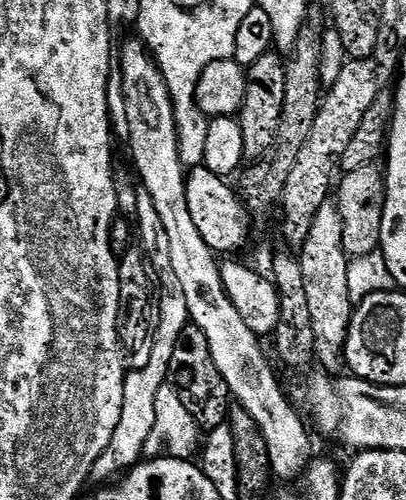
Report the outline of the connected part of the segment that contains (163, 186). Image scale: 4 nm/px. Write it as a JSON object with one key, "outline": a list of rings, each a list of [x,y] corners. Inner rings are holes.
{"outline":[[[134,40],[125,42],[123,50],[120,53],[118,50],[117,53],[117,75],[121,78],[121,87],[125,95],[125,115],[129,118],[126,136],[131,137],[131,161],[139,172],[138,184],[142,192],[153,199],[153,204],[157,207],[157,215],[160,216],[165,232],[169,235],[169,255],[173,258],[173,275],[177,275],[178,288],[185,295],[185,303],[189,303],[190,324],[201,327],[201,331],[205,331],[205,339],[209,339],[209,351],[213,355],[213,363],[217,363],[217,371],[221,371],[221,379],[225,379],[238,408],[244,409],[253,419],[253,423],[257,423],[261,435],[265,435],[272,474],[278,480],[279,477],[283,481],[295,481],[298,477],[300,480],[313,460],[311,437],[307,434],[308,422],[306,420],[303,422],[299,418],[298,411],[291,406],[290,399],[283,394],[283,389],[279,386],[279,381],[275,378],[275,373],[271,370],[262,347],[259,346],[260,334],[249,331],[249,327],[245,327],[245,319],[241,319],[237,307],[233,307],[219,274],[220,262],[217,260],[217,255],[205,243],[205,239],[201,239],[201,231],[197,231],[197,223],[193,223],[193,215],[189,215],[187,173],[179,154],[179,128],[175,122],[171,92],[161,75],[159,64],[151,56],[151,50],[143,44],[142,40]]]}

